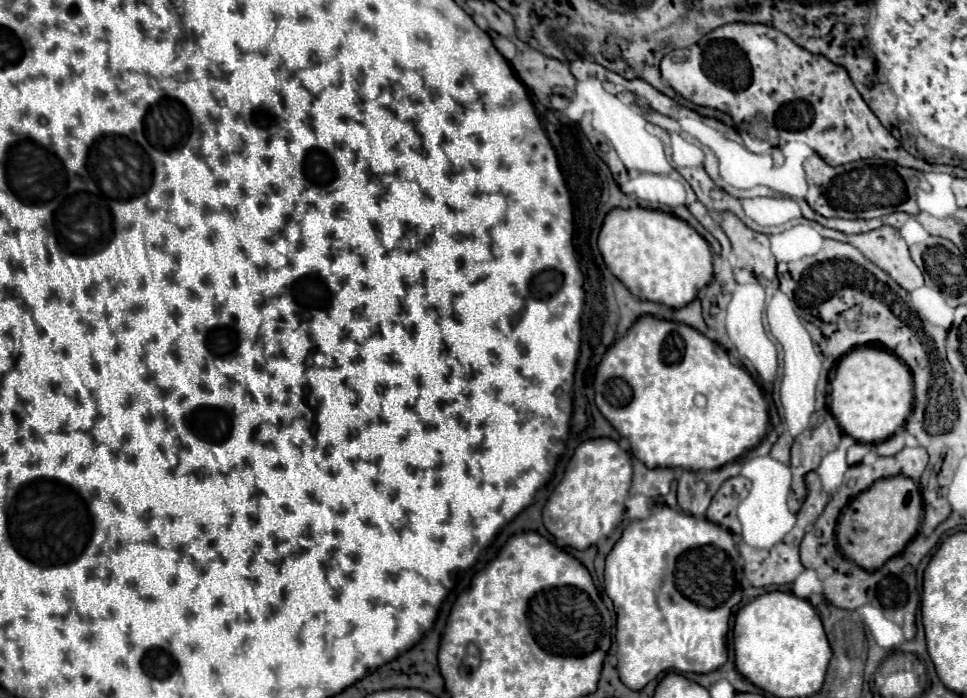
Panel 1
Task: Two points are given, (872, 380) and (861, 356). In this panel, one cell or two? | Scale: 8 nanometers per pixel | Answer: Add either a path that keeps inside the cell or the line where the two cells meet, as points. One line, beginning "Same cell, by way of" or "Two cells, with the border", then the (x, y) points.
Same cell, by way of (862, 371)

